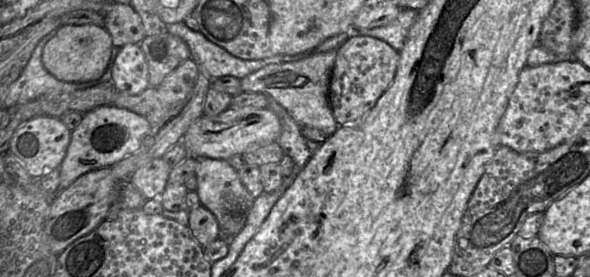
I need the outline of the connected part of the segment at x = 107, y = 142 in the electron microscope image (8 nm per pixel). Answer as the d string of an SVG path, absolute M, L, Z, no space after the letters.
M103 105L83 114L82 121L71 132L66 155L59 167L60 191L70 186L81 175L92 170L111 167L137 152L151 131L150 123L143 116L126 108Z

